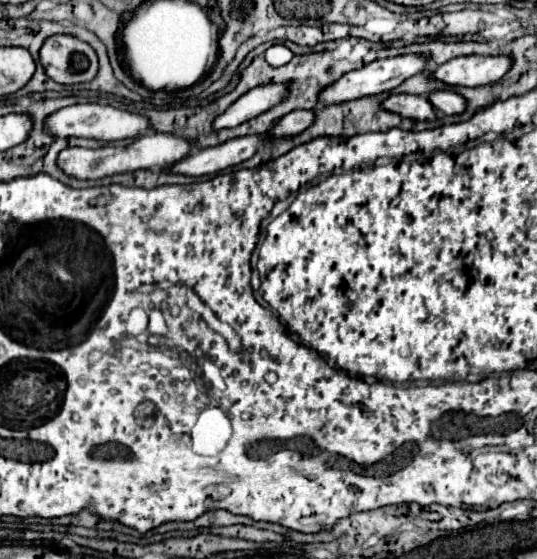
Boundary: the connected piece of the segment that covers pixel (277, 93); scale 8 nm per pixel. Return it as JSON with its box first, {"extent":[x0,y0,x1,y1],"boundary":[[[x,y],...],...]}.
{"extent":[214,82,290,130],"boundary":[[[282,82],[282,84],[264,84],[264,86],[256,86],[256,88],[248,90],[224,114],[220,114],[214,120],[214,128],[216,130],[234,128],[242,122],[248,122],[248,120],[260,116],[262,112],[266,112],[272,106],[276,106],[278,102],[282,102],[288,96],[288,88],[290,88],[290,84]]]}

